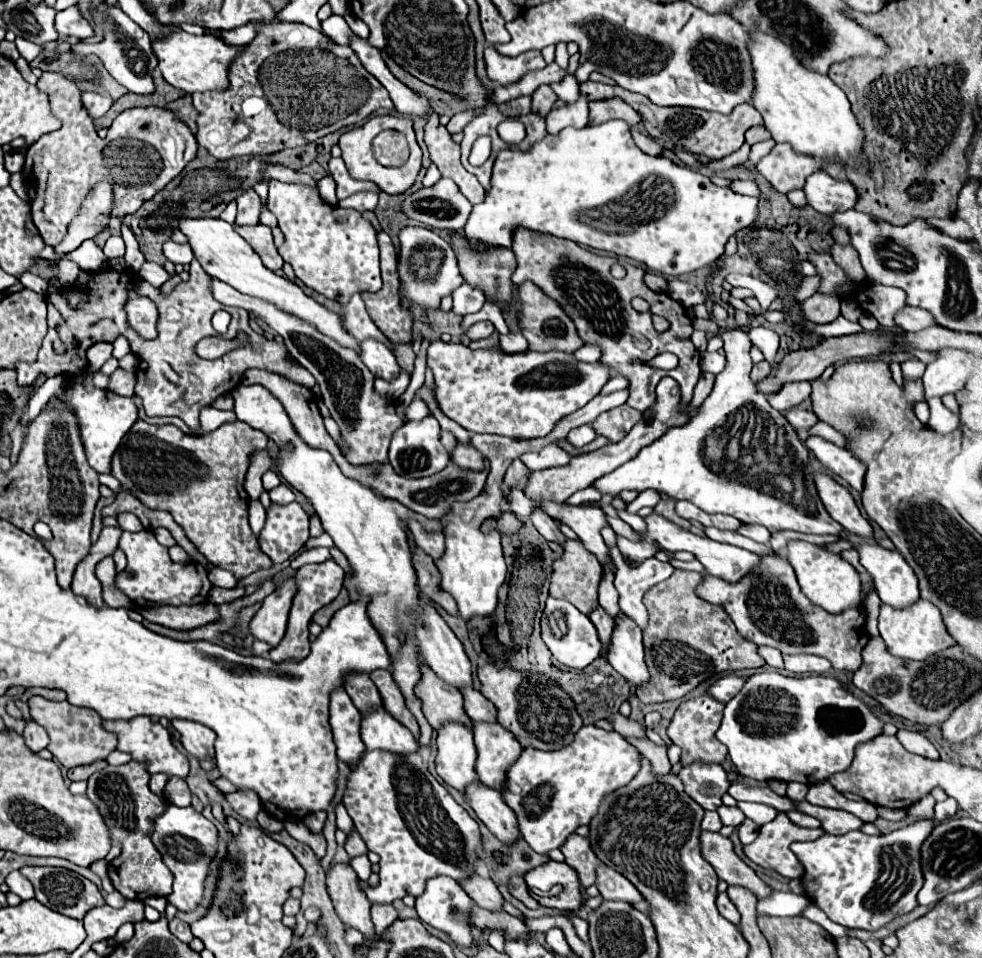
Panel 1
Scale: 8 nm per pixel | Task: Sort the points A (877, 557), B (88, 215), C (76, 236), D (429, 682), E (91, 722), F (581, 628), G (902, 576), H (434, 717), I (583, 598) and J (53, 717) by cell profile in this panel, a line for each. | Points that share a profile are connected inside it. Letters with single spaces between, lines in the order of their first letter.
A G
B C
D H
E J
F
I

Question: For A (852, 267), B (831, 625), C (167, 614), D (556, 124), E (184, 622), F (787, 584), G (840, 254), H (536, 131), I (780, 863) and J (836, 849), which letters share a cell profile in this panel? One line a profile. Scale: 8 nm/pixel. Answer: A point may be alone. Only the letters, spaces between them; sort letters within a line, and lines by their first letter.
A G
B F
C E
D
H
I
J

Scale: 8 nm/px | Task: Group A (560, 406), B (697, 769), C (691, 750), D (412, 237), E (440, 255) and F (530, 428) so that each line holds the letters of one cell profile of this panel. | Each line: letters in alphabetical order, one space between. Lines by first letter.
A F
B
C
D E

